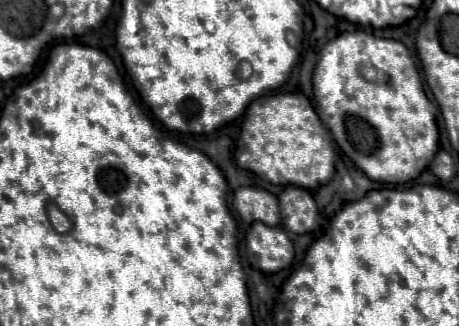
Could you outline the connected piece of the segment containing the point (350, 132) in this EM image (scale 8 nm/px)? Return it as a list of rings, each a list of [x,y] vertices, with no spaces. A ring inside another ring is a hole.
[[[362,30],[344,32],[324,46],[320,60],[314,68],[312,84],[314,98],[318,104],[318,116],[330,128],[342,152],[348,158],[352,158],[354,164],[370,180],[386,184],[406,184],[418,178],[420,172],[430,164],[430,160],[438,152],[436,108],[430,100],[426,100],[420,74],[410,58],[408,48],[402,42],[376,38],[374,34]],[[377,70],[384,72],[388,80],[379,82]]]

